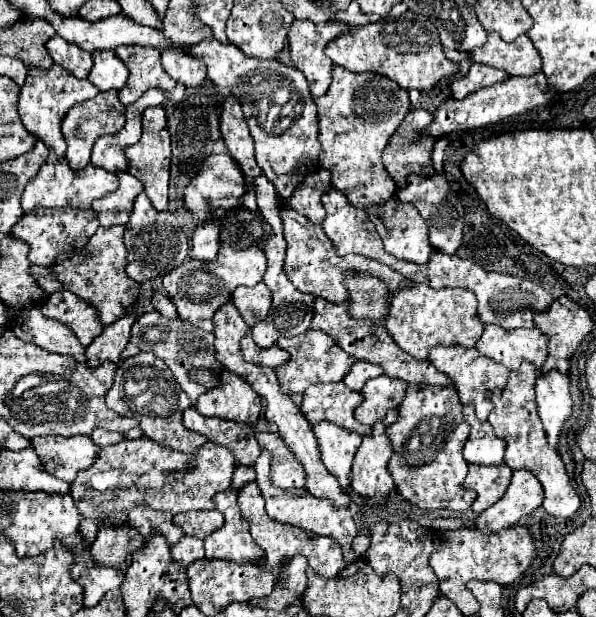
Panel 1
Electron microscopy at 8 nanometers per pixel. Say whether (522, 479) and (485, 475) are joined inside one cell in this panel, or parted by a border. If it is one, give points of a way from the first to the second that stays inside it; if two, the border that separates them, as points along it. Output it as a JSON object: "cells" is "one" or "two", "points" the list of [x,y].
{"cells":"two","points":[[478,515],[487,510],[487,508],[494,506],[495,502],[502,498],[502,495],[505,494],[511,483],[512,471]]}

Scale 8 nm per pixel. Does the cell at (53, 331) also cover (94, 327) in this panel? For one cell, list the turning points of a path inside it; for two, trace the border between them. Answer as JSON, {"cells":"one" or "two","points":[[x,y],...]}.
{"cells":"two","points":[[40,304],[41,312],[45,316],[54,318],[69,326],[79,339],[81,346],[86,347]]}

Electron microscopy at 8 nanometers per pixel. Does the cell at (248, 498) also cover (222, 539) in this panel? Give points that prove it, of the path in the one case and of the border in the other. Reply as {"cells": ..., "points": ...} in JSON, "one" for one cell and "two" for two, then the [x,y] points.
{"cells":"two","points":[[238,489],[238,505],[241,516],[249,522],[253,540],[264,550],[264,563],[262,565]]}

